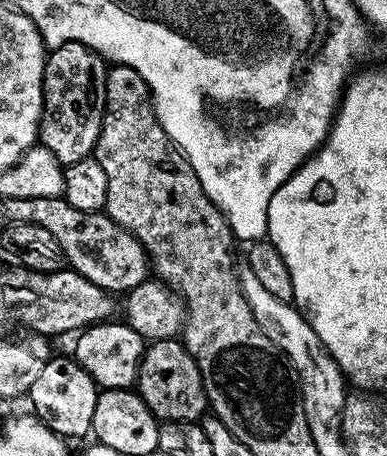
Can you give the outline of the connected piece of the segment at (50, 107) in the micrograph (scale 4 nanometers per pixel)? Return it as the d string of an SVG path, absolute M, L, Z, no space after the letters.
M63 43L47 52L44 61L44 112L40 118L39 146L50 149L65 167L89 158L104 120L109 64L103 55L81 43Z

